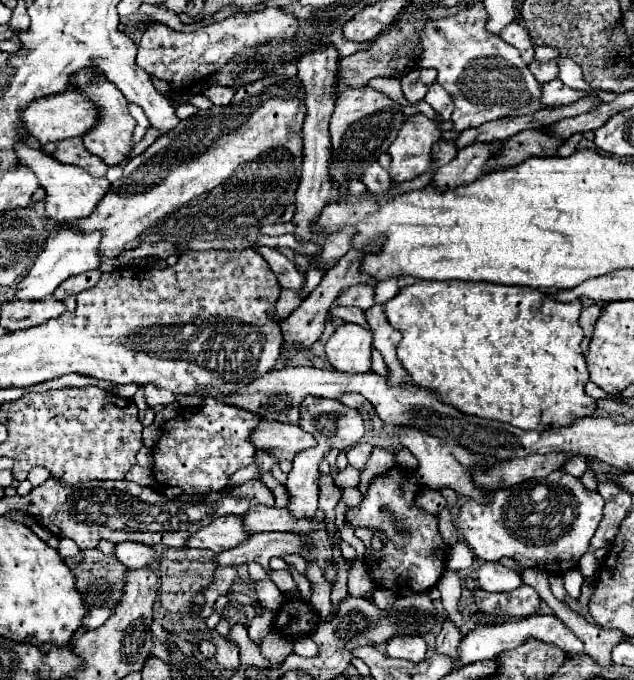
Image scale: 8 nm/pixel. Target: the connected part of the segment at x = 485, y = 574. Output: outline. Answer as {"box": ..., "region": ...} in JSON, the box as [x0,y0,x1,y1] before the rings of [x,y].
{"box":[478,562,522,592],"region":[[[486,562],[478,570],[478,586],[488,592],[510,592],[522,586],[522,576],[498,562]]]}

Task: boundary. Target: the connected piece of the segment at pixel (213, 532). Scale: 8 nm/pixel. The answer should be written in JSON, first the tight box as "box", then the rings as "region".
{"box":[188,514,252,552],"region":[[[228,514],[212,520],[212,524],[192,534],[192,540],[188,540],[188,548],[210,548],[214,552],[224,552],[250,540],[250,536],[252,534],[244,528],[244,516]]]}

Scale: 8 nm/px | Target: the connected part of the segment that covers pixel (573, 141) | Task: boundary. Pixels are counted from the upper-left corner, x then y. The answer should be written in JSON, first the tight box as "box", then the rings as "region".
{"box":[556,133,583,157],"region":[[[577,133],[573,135],[571,138],[565,141],[564,144],[562,144],[562,146],[560,146],[556,156],[566,157],[572,155],[576,151],[578,143],[582,138],[583,133]]]}

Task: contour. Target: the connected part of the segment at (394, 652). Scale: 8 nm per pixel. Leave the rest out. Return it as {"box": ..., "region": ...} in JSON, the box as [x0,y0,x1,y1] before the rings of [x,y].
{"box":[386,634,426,662],"region":[[[396,634],[388,640],[386,654],[392,658],[406,658],[412,662],[420,662],[426,658],[426,642],[418,634]]]}

